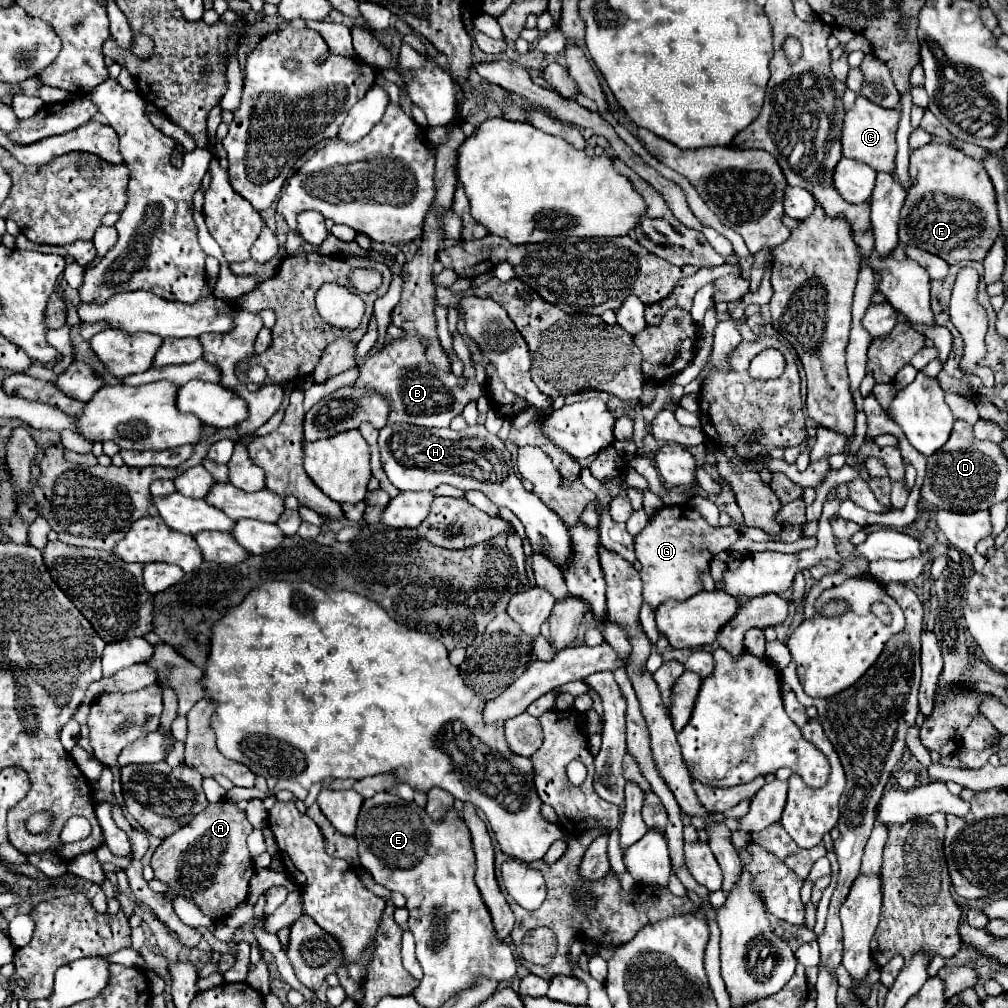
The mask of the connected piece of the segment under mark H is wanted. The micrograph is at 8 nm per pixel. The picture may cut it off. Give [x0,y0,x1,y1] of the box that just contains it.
[378,422,572,566]

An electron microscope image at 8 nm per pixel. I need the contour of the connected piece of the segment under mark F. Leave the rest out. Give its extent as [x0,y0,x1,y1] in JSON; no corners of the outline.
[898,144,1000,264]

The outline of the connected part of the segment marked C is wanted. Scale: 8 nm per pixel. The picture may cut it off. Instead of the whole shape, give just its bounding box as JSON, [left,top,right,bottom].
[842,94,900,172]

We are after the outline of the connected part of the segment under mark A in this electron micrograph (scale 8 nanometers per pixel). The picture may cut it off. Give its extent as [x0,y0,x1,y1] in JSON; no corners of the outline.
[154,800,254,918]

